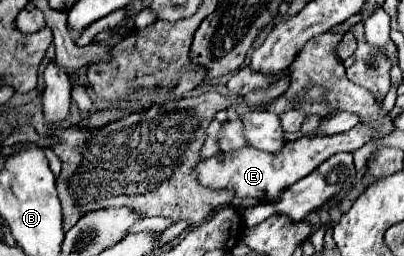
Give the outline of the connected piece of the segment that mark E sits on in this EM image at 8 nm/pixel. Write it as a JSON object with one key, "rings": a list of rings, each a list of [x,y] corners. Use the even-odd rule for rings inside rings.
{"rings":[[[355,126],[349,132],[335,134],[335,136],[303,136],[295,142],[287,142],[279,152],[263,152],[251,146],[233,152],[219,152],[211,158],[205,158],[195,166],[197,182],[211,190],[233,190],[237,198],[255,198],[259,202],[273,204],[277,196],[295,184],[297,180],[311,174],[319,164],[323,164],[331,154],[337,152],[355,152],[359,150],[371,136],[373,130],[369,126]]]}

